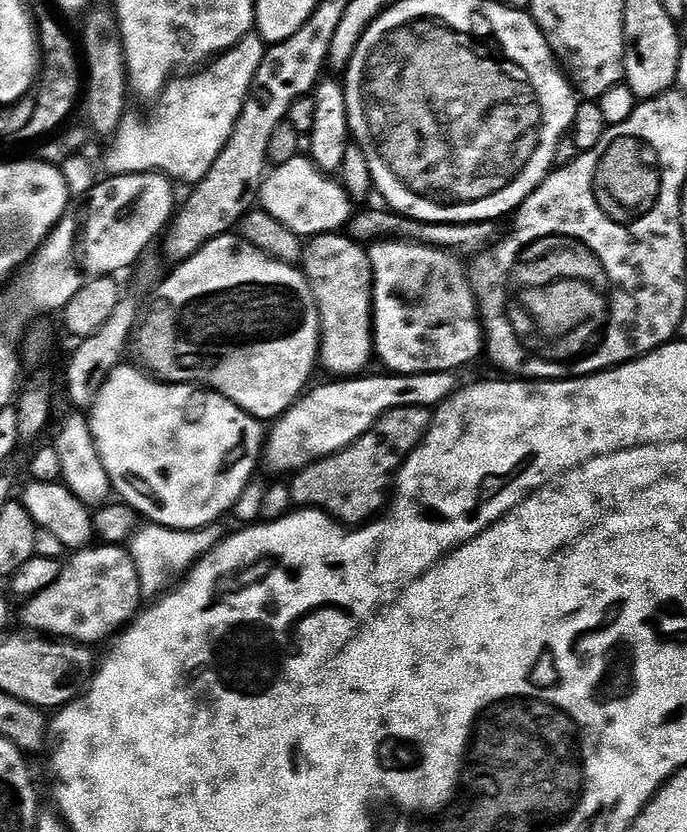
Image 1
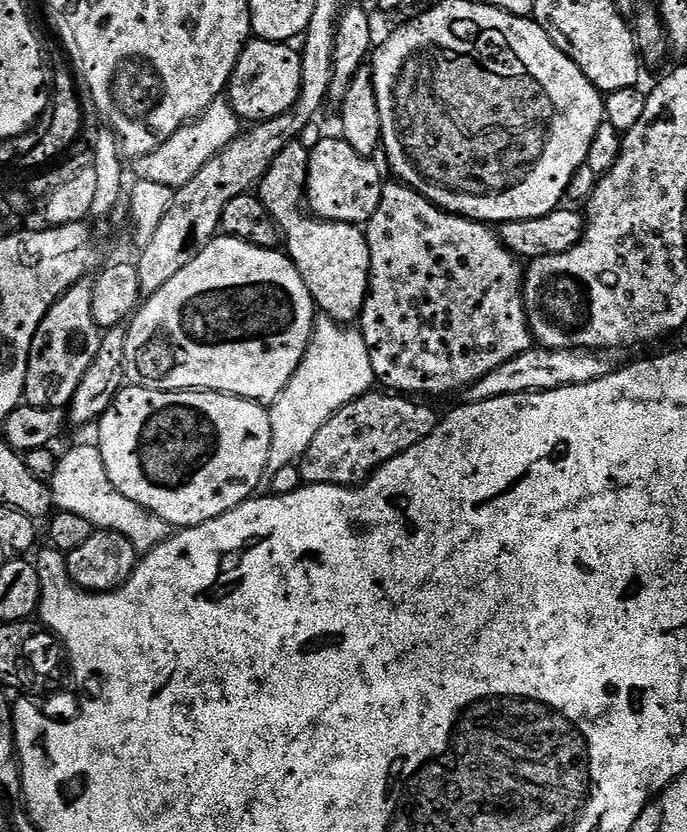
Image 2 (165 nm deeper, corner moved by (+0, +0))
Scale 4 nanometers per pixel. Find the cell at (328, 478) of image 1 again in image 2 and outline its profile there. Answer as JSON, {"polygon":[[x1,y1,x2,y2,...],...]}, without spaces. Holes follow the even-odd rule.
{"polygon":[[373,390,364,396,357,398,353,404,338,412,318,434,314,436,314,442,304,451,304,455,298,461,300,478,304,484,347,484,355,486,368,479,376,469,390,462,398,454,410,450,418,442,422,442,436,429,438,415,432,408,424,404,415,404,415,399,405,398,400,394,389,394,384,390]]}

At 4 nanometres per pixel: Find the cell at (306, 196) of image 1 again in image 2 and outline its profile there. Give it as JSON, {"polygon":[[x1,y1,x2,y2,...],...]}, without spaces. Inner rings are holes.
{"polygon":[[343,137,322,138,309,149,306,206,319,220,367,225,381,202,386,178,375,159,359,155]]}

